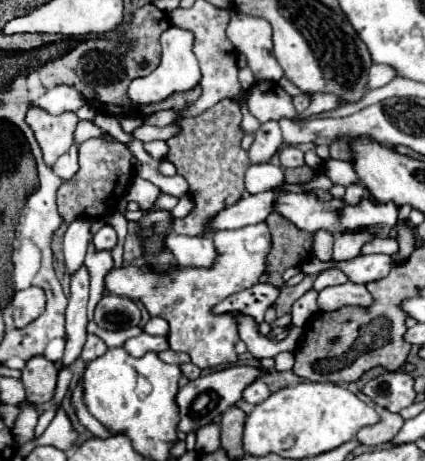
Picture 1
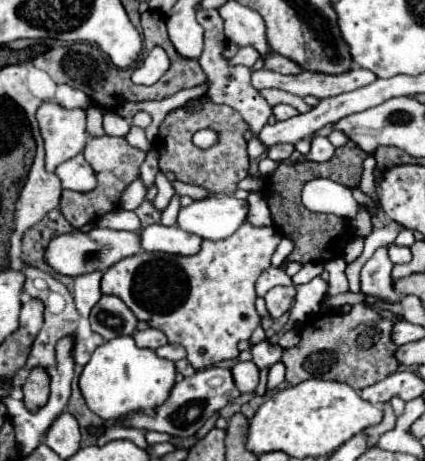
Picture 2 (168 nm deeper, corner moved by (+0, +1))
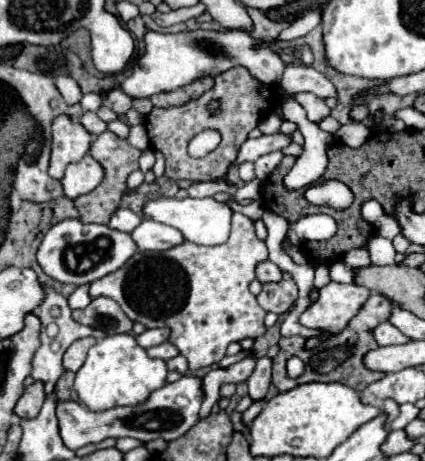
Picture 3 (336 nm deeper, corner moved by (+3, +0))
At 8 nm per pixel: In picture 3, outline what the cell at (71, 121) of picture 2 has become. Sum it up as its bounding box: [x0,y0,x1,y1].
[48,115,92,179]

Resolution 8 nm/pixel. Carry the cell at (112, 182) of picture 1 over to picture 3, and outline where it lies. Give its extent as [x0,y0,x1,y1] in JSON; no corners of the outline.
[74,131,140,223]

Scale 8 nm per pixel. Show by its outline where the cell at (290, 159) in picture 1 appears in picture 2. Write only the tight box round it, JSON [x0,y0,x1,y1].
[267,144,295,162]

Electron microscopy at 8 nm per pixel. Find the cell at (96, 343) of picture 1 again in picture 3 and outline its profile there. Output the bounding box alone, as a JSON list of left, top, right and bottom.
[64,337,96,371]

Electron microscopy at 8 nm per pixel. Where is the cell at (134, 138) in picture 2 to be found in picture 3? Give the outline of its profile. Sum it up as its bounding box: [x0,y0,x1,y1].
[108,121,130,139]

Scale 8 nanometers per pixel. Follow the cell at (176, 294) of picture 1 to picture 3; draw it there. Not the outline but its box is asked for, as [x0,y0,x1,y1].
[90,213,268,369]

